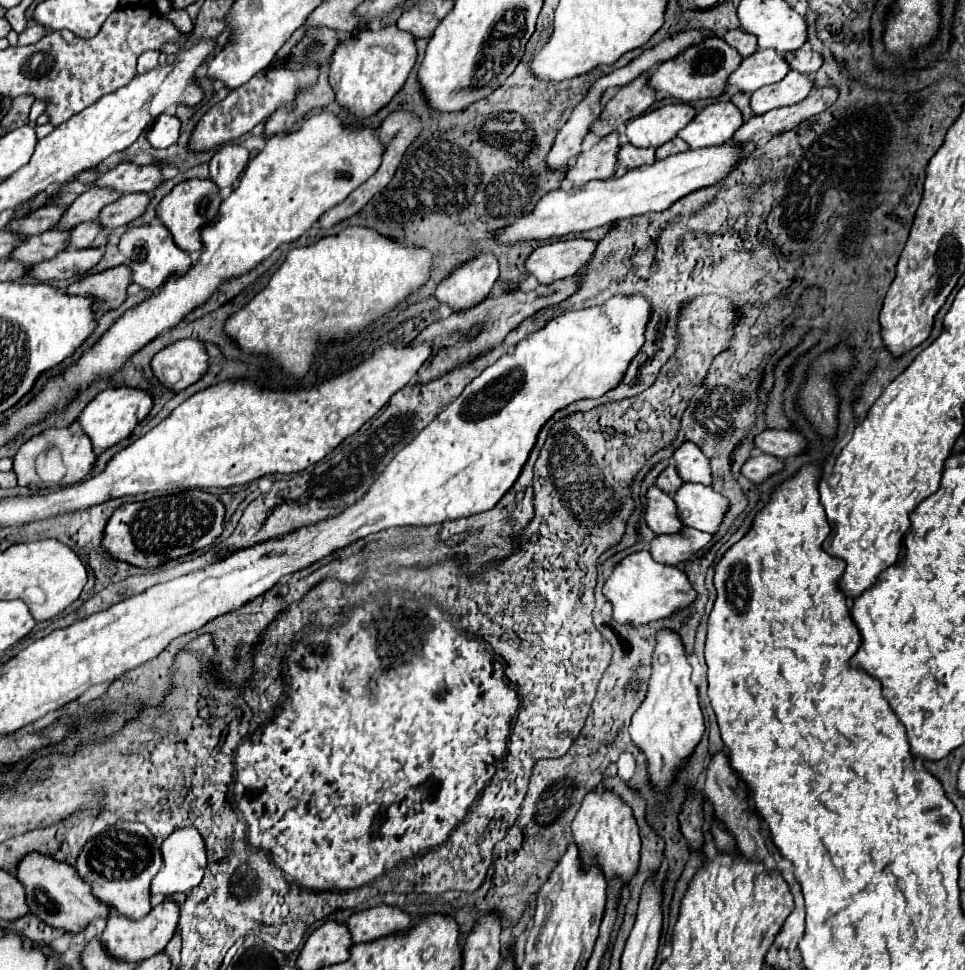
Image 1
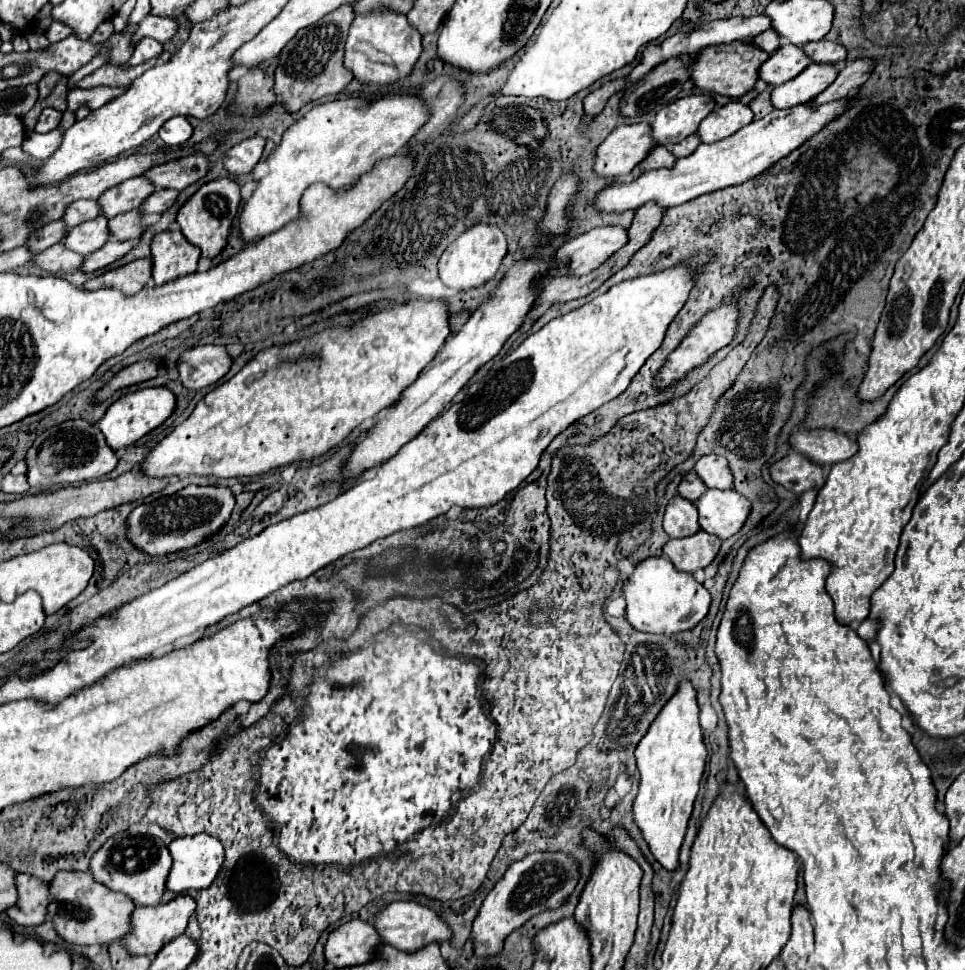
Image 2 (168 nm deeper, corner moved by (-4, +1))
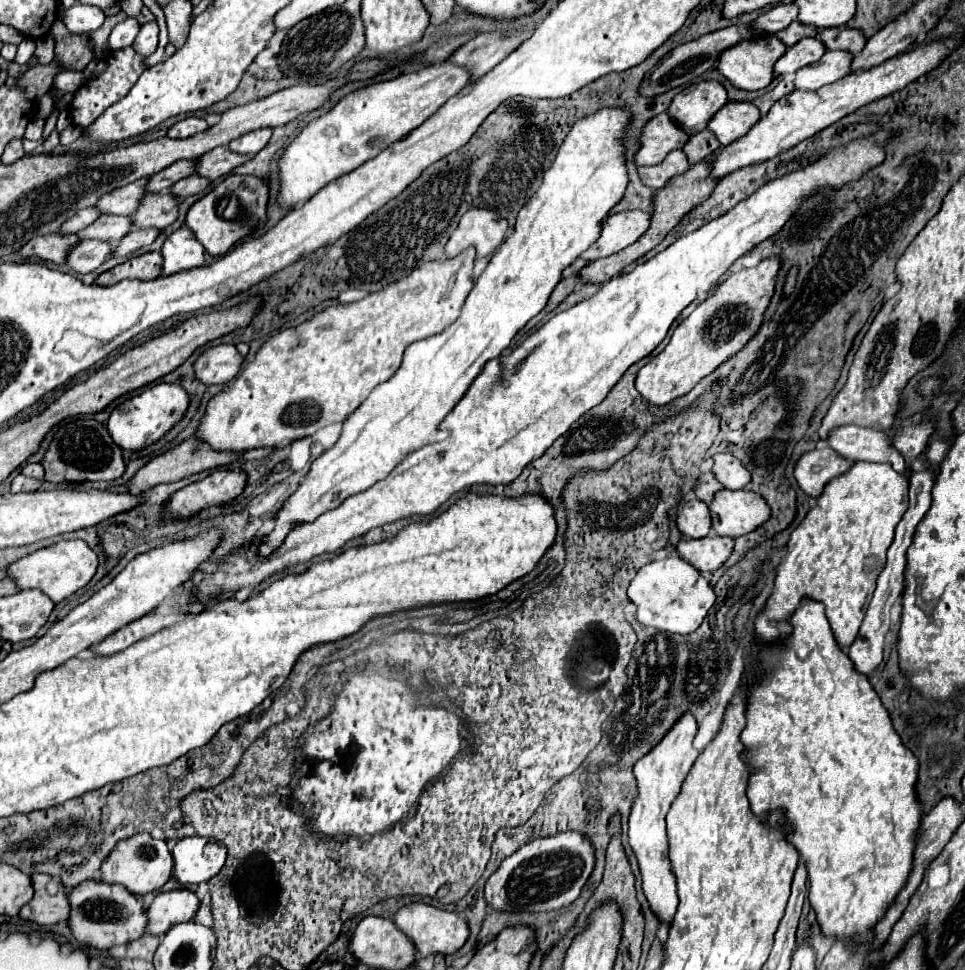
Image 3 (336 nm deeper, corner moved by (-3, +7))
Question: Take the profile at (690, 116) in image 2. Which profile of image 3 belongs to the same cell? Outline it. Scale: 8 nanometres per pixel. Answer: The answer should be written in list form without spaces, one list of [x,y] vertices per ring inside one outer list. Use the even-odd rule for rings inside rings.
[[[699,82],[681,90],[667,114],[687,134],[705,130],[709,118],[727,102],[727,90],[719,82]]]

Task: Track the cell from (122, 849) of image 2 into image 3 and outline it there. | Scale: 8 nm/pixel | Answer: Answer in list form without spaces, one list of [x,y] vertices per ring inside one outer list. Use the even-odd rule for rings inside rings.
[[[139,832],[115,844],[109,856],[101,862],[101,880],[127,886],[129,892],[143,896],[143,894],[159,890],[169,880],[171,870],[173,870],[173,856],[165,840],[157,840],[147,832]]]

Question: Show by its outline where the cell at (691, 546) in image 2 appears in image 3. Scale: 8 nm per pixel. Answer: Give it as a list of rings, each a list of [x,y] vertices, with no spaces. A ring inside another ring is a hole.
[[[705,536],[697,540],[679,540],[677,554],[699,572],[717,570],[731,554],[733,540],[723,536]]]

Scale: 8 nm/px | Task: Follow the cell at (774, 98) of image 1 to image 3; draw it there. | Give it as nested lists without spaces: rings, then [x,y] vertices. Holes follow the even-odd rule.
[[[827,50],[815,64],[809,64],[795,72],[795,80],[793,80],[795,90],[819,90],[821,86],[841,80],[843,76],[849,74],[851,58],[853,54],[849,52]]]

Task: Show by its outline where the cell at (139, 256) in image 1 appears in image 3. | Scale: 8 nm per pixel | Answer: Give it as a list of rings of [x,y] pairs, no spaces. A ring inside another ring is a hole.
[[[185,226],[167,236],[161,248],[163,256],[163,276],[171,276],[179,270],[195,268],[205,264],[205,250],[193,236],[193,232]]]

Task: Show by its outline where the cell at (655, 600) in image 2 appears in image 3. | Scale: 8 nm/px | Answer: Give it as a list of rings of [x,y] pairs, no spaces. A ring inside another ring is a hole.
[[[667,556],[645,564],[637,572],[629,586],[629,600],[637,606],[635,616],[643,626],[675,634],[691,634],[699,628],[709,608],[715,604],[715,594],[697,568],[677,556]]]

